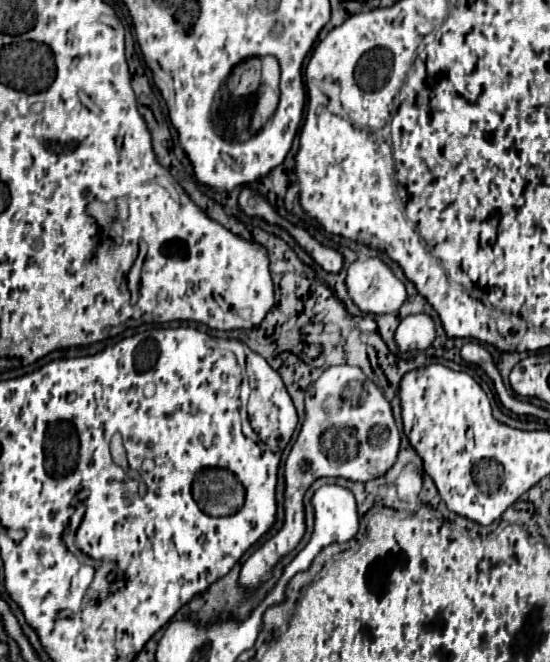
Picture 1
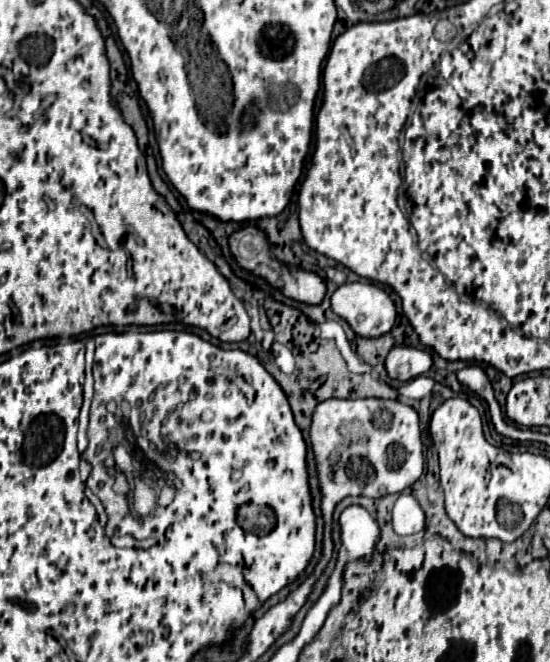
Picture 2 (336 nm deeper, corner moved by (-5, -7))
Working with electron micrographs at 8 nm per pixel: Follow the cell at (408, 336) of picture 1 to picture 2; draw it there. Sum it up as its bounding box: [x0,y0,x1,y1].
[385,344,431,380]

